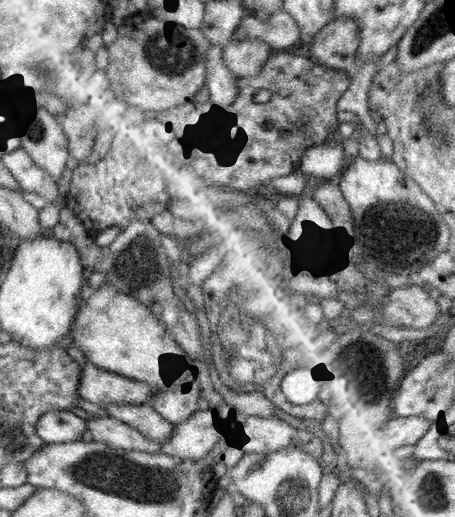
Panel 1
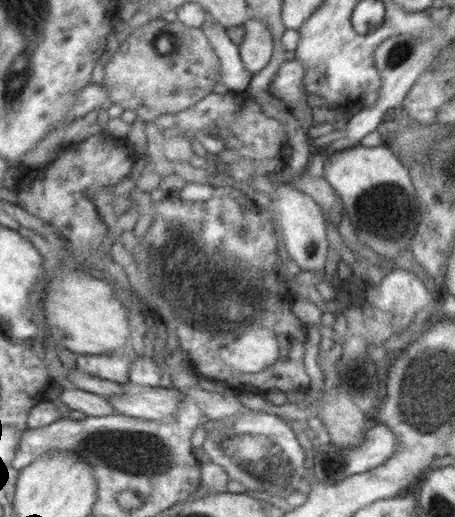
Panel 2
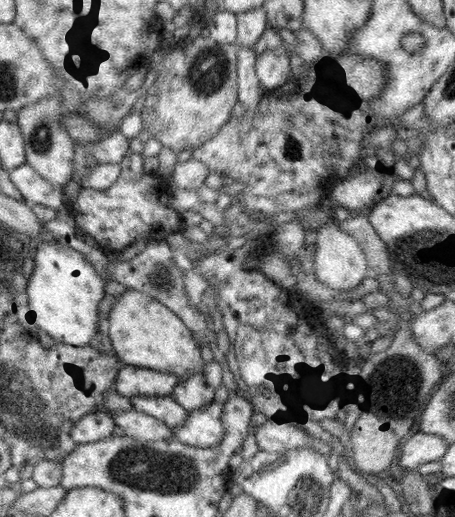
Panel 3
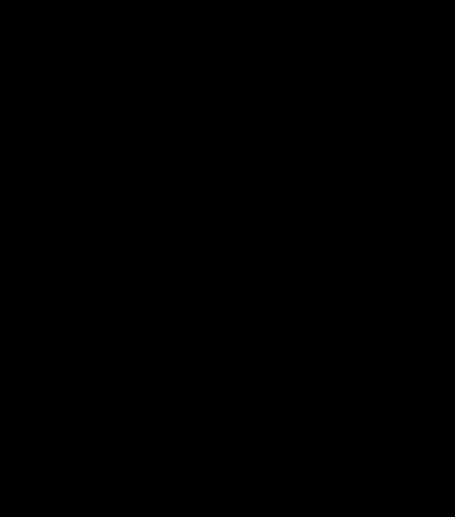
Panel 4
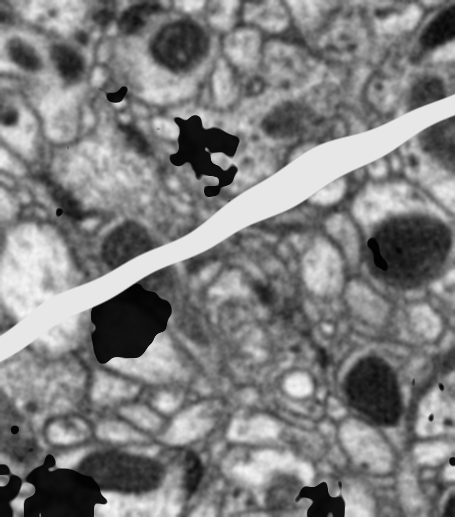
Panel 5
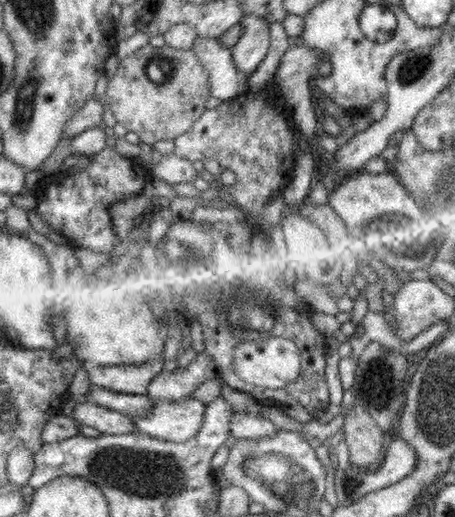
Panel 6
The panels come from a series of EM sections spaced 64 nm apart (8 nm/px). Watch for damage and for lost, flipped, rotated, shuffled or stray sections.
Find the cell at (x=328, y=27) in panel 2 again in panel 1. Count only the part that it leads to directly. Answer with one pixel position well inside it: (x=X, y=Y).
(x=382, y=15)

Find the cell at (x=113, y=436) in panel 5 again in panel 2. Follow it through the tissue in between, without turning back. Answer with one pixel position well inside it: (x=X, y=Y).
(x=92, y=405)

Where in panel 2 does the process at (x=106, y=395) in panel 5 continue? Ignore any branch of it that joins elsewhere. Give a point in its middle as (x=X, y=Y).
(x=114, y=367)

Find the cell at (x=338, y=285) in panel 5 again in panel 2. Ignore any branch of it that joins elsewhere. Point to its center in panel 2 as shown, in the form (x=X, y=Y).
(x=303, y=226)

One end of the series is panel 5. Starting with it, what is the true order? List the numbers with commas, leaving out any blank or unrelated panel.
5, 1, 3, 6, 2

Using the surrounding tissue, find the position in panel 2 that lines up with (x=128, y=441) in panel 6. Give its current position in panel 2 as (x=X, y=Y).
(x=113, y=423)

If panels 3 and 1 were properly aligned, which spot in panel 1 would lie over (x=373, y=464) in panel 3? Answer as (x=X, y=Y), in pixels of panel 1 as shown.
(x=361, y=459)

